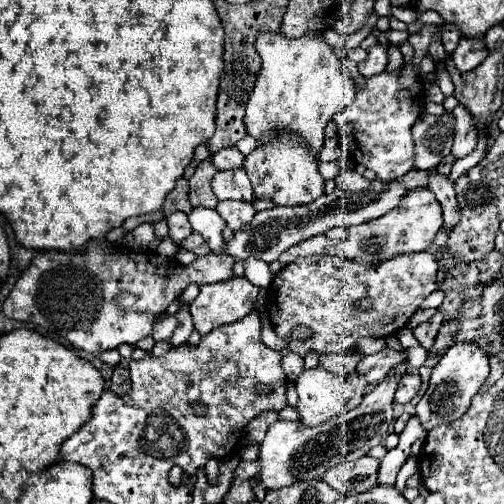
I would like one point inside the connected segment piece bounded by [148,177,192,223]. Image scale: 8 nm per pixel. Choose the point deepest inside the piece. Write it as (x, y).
(177, 200)

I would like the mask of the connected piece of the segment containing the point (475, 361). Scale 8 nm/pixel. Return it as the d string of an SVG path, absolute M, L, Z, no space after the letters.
M460 341L460 343L452 345L452 349L446 351L440 357L438 365L432 369L428 391L424 393L424 397L420 399L420 403L416 407L416 415L422 421L424 431L430 431L438 425L460 419L468 411L472 397L478 393L482 383L488 379L488 373L490 373L488 355L484 349L480 349L472 341Z

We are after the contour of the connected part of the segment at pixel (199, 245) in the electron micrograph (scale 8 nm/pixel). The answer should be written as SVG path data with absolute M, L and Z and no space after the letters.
M192 233L186 241L182 241L182 245L180 245L180 247L184 247L184 249L188 249L188 251L196 253L198 257L202 257L202 255L208 255L208 253L210 253L210 247L206 245L206 241L204 241L198 233Z

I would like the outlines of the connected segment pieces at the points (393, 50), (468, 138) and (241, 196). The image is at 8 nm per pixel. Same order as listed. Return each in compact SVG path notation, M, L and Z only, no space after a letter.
M392 45L392 47L390 47L390 61L388 61L388 67L386 67L386 71L388 71L388 73L392 73L392 71L398 71L398 69L402 67L402 63L404 63L404 59L402 59L402 53L400 53L400 49L398 49L396 45Z
M458 105L452 113L454 113L454 119L456 119L452 155L454 155L454 159L462 159L476 149L478 135L476 135L472 121L470 121L470 113L466 113L466 109L462 109L462 105Z
M244 169L218 171L216 177L212 179L212 191L220 201L226 201L226 199L252 201L254 199L254 191Z

